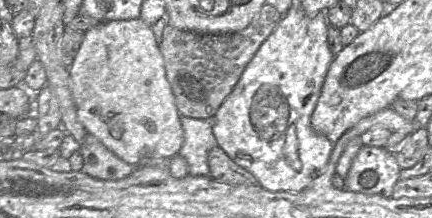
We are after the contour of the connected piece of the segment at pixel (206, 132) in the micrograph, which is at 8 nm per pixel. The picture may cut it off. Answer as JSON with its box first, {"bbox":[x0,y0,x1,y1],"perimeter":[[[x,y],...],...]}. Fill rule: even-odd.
{"bbox":[179,116,217,176],"perimeter":[[[180,116],[184,132],[184,142],[179,151],[188,165],[188,174],[192,176],[209,176],[208,153],[217,146],[213,134],[214,116],[196,119]]]}

